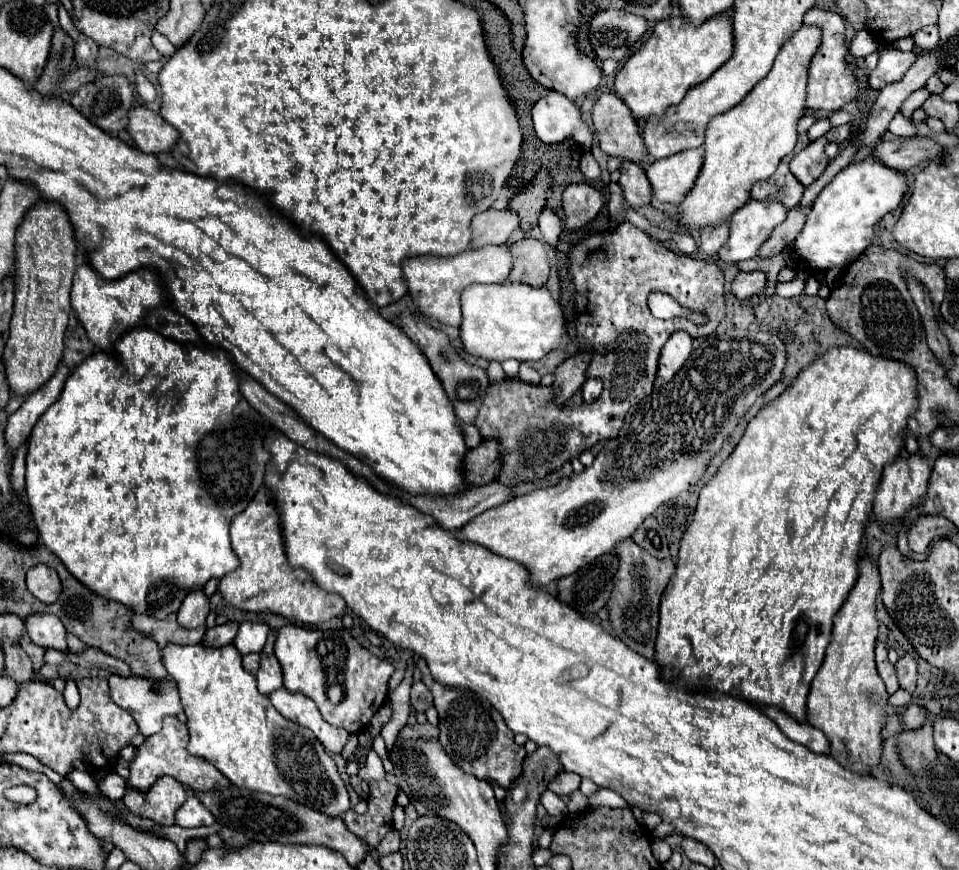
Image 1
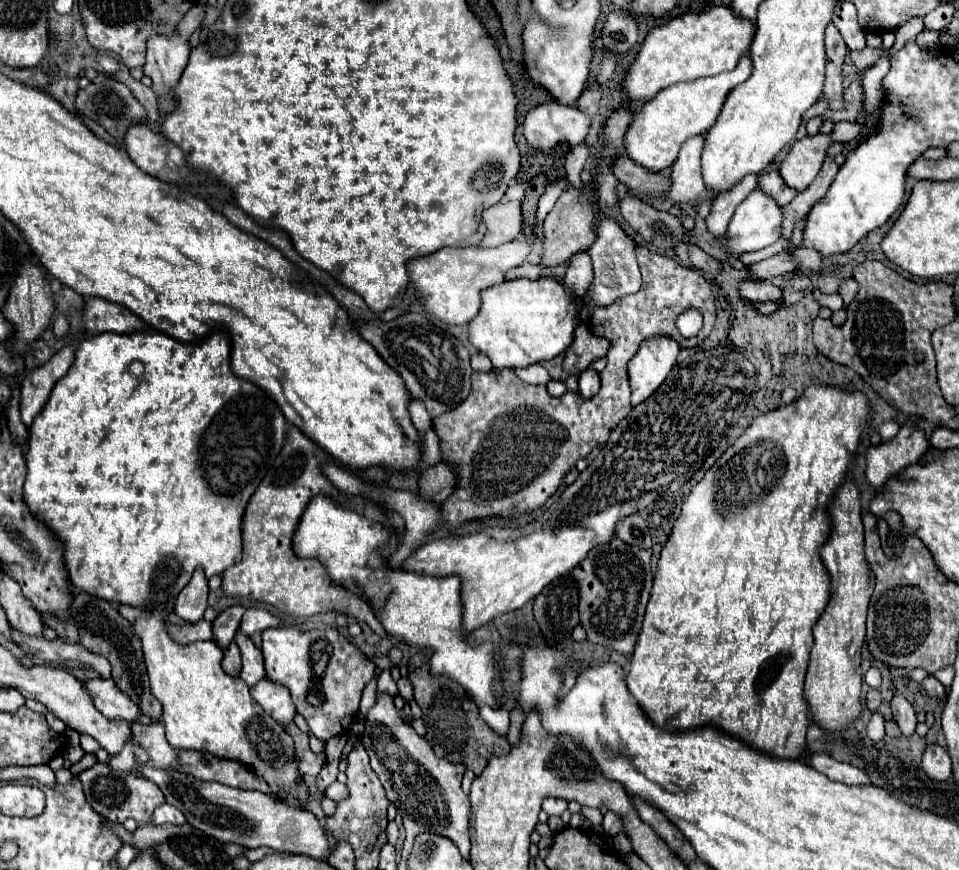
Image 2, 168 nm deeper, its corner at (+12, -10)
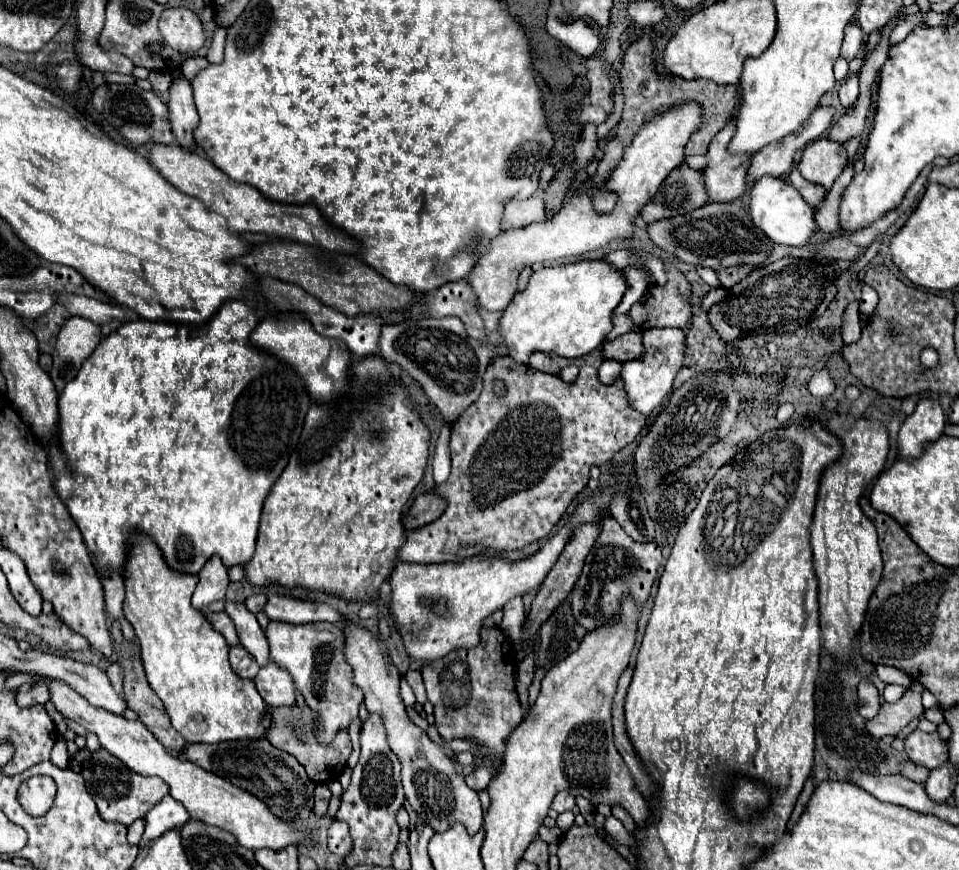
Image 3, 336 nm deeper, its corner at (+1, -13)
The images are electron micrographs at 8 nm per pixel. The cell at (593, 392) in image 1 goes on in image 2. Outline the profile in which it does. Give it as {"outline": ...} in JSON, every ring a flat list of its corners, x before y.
{"outline":[[592,368,584,370,580,374,580,380,578,380,578,392,584,396,584,398,592,398,598,390,600,390,600,374]]}

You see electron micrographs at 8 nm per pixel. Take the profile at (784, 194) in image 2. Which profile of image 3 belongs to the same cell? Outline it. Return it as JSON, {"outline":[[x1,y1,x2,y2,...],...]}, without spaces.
{"outline":[[793,169,785,179,789,181,789,185,793,185,793,187,801,193,801,197,803,197,811,207,821,205,821,201,823,201,823,197,825,197,825,189,823,189,821,185,815,185,815,183,805,181,797,169]]}

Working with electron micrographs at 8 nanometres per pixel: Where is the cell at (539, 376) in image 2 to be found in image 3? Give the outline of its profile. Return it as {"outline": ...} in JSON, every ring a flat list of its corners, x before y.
{"outline":[[533,353,529,365,537,371,543,371,543,373,551,373,551,375,559,375,559,365,555,363,553,357,545,355,545,353]]}

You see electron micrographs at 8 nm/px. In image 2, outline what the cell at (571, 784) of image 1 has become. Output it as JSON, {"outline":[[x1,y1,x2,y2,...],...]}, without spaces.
{"outline":[[546,798,544,804,542,804,542,810,546,814,558,814,560,816,566,808,568,808,568,802,562,800,562,798]]}

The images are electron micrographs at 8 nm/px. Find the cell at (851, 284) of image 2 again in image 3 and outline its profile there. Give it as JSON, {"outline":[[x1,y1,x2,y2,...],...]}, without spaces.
{"outline":[[863,285,863,293,861,293,861,305,859,305,859,311,861,311,865,317,869,317,869,315,873,313,875,305,877,305,877,291,875,291,873,287,869,287,869,285]]}

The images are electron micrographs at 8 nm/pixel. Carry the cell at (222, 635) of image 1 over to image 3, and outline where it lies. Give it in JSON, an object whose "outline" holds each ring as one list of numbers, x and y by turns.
{"outline":[[251,595,251,597,247,597,247,601,245,601,245,607,251,611,251,613,259,613,261,609,263,609,263,605,265,605,265,601,267,601,267,597,265,595]]}

